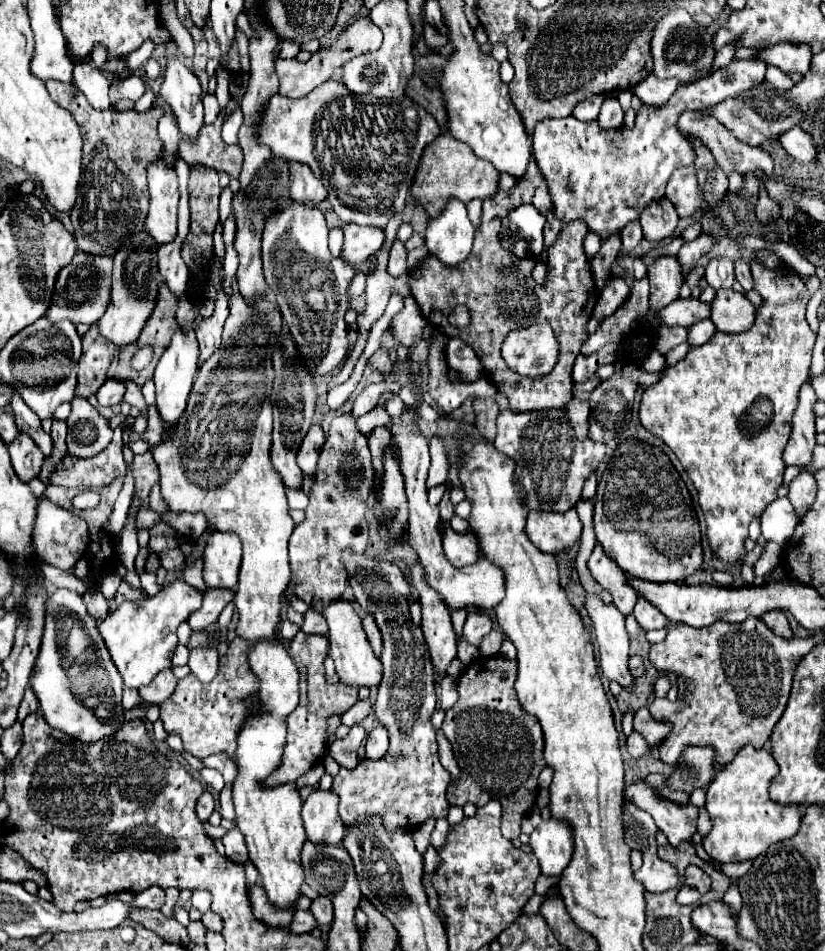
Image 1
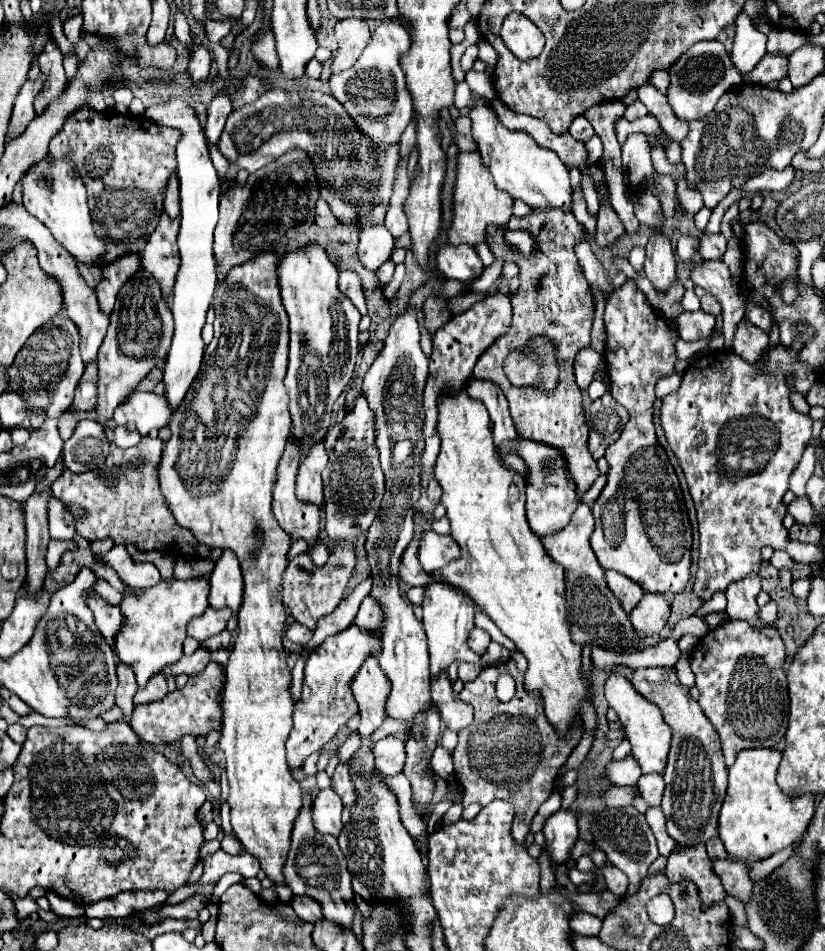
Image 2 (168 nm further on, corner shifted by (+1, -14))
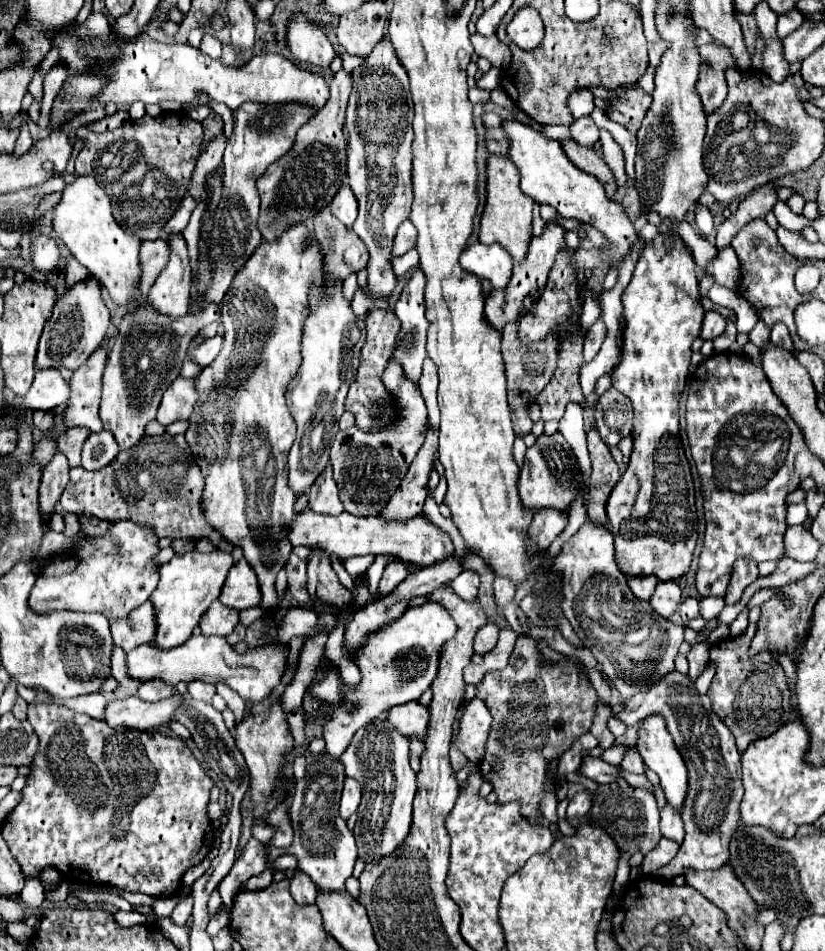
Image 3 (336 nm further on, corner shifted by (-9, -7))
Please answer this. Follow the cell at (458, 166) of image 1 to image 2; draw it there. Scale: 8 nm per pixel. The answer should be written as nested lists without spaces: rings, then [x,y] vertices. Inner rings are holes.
[[[459,152],[457,156],[457,180],[453,188],[453,218],[447,228],[447,240],[449,244],[477,244],[485,240],[485,226],[497,224],[505,226],[511,218],[511,206],[513,198],[507,192],[501,192],[495,184],[489,172],[485,172],[485,166],[479,160],[477,152]]]

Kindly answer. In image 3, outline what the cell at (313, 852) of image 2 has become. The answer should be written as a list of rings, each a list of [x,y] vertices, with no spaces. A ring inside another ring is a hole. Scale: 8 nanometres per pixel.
[[[327,751],[313,755],[301,753],[293,761],[293,799],[289,807],[291,825],[295,831],[293,845],[287,853],[295,855],[299,861],[299,869],[309,873],[313,883],[321,889],[345,889],[347,877],[353,873],[353,865],[357,859],[355,837],[349,831],[345,819],[339,815],[339,797],[343,791],[345,769],[339,757],[331,757]]]

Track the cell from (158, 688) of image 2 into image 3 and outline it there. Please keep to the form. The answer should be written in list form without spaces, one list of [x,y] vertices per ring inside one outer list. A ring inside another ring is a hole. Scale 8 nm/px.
[[[145,681],[137,691],[137,697],[143,701],[161,701],[171,695],[173,695],[173,687],[163,685],[163,681]]]

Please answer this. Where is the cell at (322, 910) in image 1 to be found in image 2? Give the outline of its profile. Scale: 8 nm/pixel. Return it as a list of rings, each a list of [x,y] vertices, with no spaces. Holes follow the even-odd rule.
[[[295,896],[293,902],[291,902],[291,908],[297,912],[297,916],[305,922],[319,922],[323,920],[323,912],[321,912],[321,906],[315,902],[315,900],[309,900],[307,896]]]

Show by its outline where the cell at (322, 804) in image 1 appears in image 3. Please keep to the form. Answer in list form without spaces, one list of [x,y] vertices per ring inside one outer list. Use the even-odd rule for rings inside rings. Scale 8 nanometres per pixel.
[[[345,779],[345,787],[343,787],[343,795],[341,795],[341,809],[339,815],[343,819],[349,819],[361,801],[361,785],[355,779]]]

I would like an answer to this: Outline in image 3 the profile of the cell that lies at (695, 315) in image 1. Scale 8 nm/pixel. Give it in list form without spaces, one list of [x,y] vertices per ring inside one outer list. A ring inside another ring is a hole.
[[[707,311],[705,319],[703,319],[703,325],[701,325],[701,339],[713,341],[715,337],[719,337],[725,331],[725,327],[727,327],[727,321],[719,313]]]

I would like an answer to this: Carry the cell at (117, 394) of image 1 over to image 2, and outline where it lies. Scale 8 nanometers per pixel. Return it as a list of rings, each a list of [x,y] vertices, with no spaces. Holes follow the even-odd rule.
[[[133,392],[117,406],[113,418],[119,426],[135,424],[137,432],[145,436],[151,430],[167,426],[171,420],[171,412],[173,410],[169,410],[169,404],[165,404],[163,396],[151,392]]]

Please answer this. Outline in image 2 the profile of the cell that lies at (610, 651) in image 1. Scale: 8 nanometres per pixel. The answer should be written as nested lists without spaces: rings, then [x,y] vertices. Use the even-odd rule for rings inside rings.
[[[611,672],[607,676],[605,698],[607,698],[609,706],[617,712],[619,722],[625,726],[627,740],[633,746],[631,754],[639,762],[643,774],[649,774],[649,772],[661,772],[663,774],[665,764],[667,764],[667,754],[669,754],[671,738],[673,738],[673,730],[665,724],[657,704],[641,698],[641,694],[633,688],[633,684],[623,674],[619,674],[619,672]]]

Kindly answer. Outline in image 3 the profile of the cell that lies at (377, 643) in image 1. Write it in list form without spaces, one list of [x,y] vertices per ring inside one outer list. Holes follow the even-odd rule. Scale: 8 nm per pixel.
[[[393,559],[387,563],[383,577],[381,577],[381,595],[391,593],[391,589],[395,589],[395,585],[399,585],[399,581],[403,581],[409,575],[407,565],[401,559]]]

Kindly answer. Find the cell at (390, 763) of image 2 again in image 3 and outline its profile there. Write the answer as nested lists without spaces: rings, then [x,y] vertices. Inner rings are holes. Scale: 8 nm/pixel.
[[[417,737],[411,739],[411,767],[413,771],[419,771],[419,765],[421,765],[421,753],[425,751],[425,743]]]

